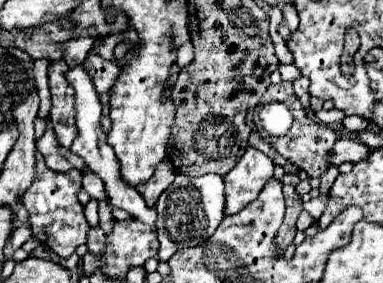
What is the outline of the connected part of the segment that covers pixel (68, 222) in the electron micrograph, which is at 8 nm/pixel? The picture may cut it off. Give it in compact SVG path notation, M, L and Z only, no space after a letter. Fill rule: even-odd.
M36 157L36 177L32 181L32 187L24 195L24 205L30 213L34 237L60 257L70 257L78 245L86 243L86 233L90 225L84 217L84 207L76 199L80 189L80 173L50 173L50 169L44 165L44 159Z

